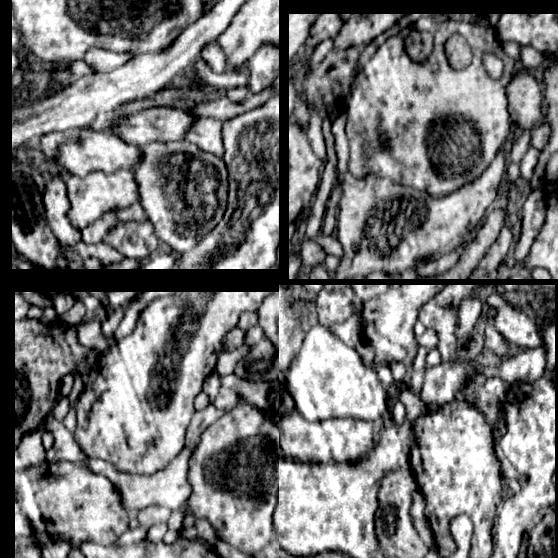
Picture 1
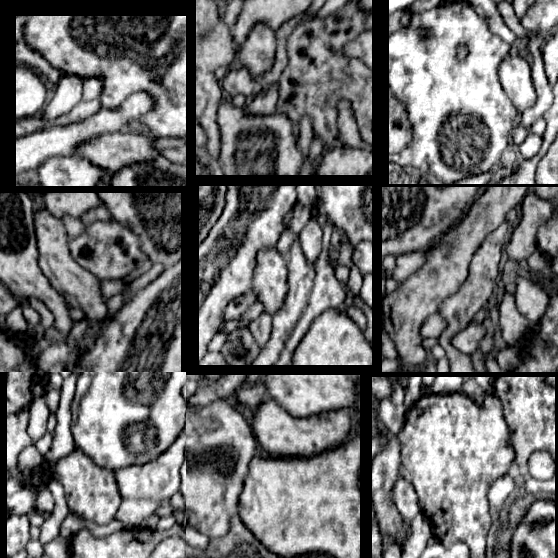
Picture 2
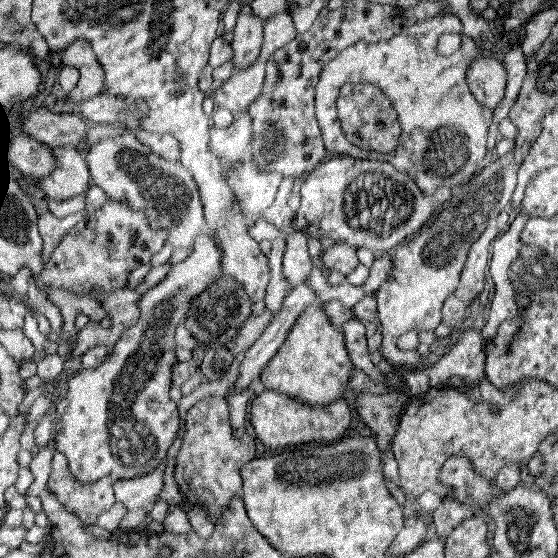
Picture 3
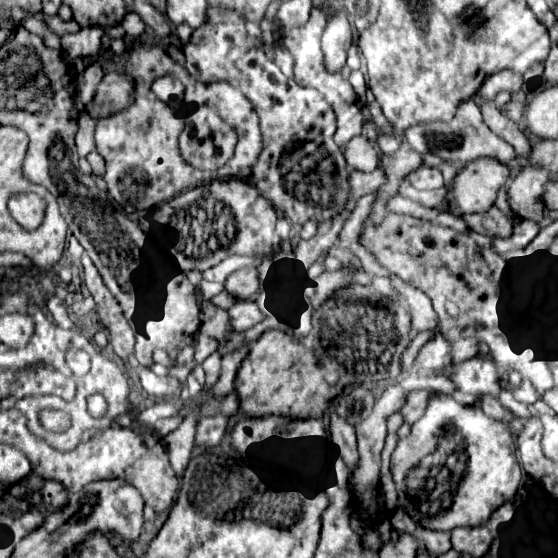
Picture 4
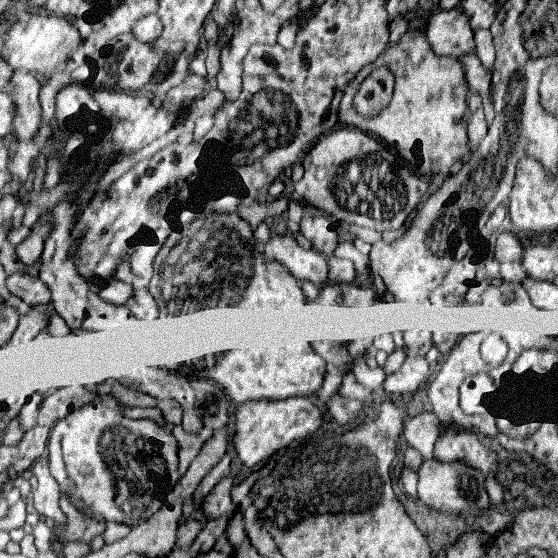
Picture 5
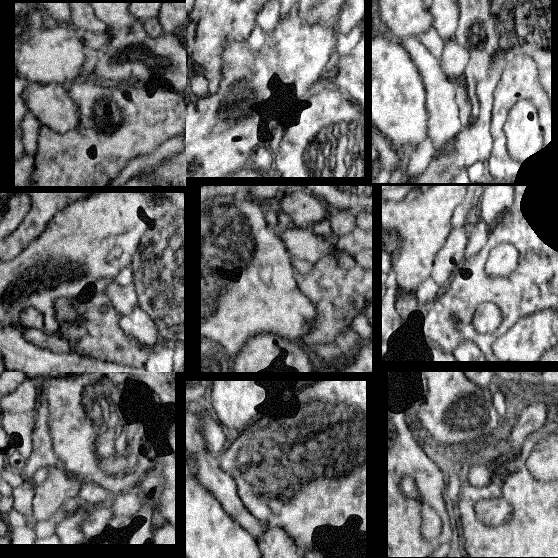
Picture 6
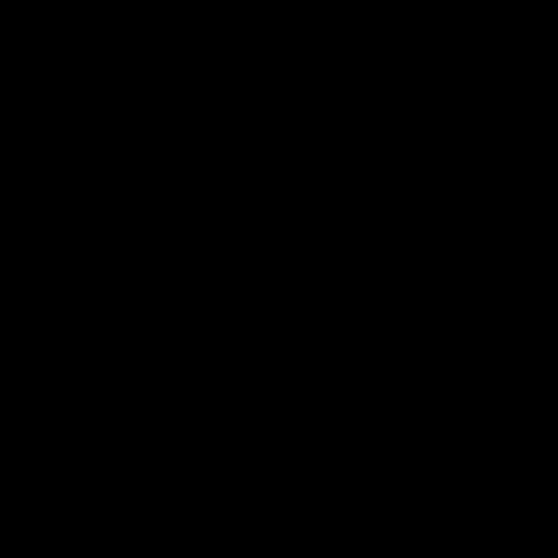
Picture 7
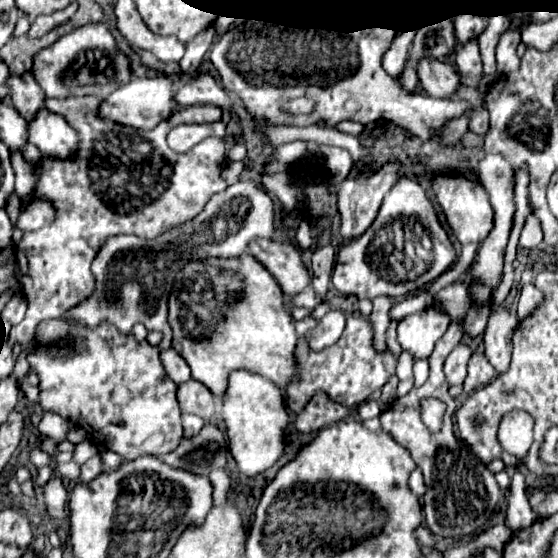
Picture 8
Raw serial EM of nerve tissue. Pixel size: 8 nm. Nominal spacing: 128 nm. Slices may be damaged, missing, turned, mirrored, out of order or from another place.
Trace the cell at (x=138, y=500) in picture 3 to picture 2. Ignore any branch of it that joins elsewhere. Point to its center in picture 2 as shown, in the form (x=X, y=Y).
(x=160, y=479)

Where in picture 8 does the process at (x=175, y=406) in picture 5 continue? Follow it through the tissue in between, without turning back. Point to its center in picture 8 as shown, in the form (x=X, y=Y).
(x=192, y=427)

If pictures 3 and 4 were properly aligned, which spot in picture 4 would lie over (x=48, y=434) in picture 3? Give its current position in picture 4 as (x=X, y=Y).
(x=519, y=472)

